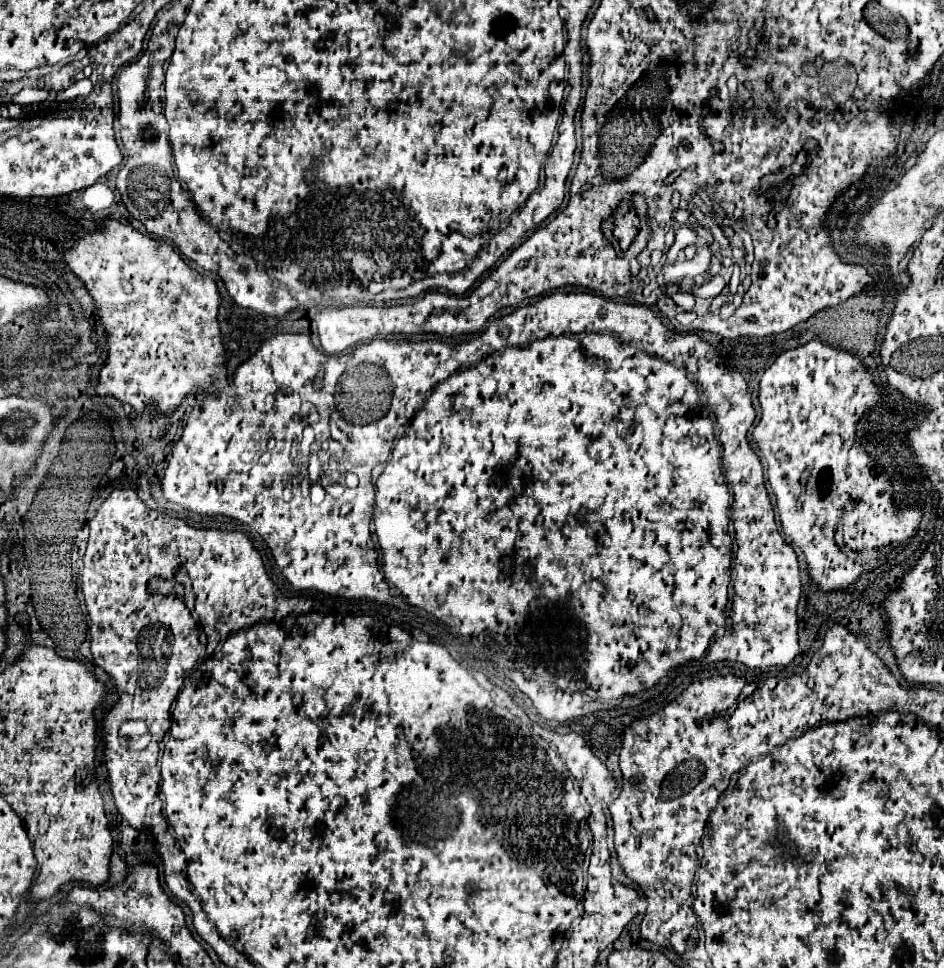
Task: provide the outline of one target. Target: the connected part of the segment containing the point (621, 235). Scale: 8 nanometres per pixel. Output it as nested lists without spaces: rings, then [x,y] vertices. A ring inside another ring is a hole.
[[[628,210],[626,214],[618,214],[612,220],[612,234],[620,244],[620,250],[628,250],[630,244],[634,242],[634,238],[640,232],[640,220],[634,214],[634,210]]]

